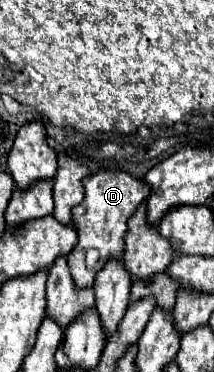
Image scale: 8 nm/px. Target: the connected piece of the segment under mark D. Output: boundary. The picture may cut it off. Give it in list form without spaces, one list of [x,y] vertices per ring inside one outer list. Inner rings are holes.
[[[100,169],[94,175],[88,175],[84,179],[84,201],[72,209],[72,223],[78,229],[78,243],[76,247],[68,253],[68,265],[74,277],[74,283],[78,287],[90,287],[94,283],[94,275],[106,265],[110,255],[122,257],[124,251],[124,237],[128,229],[128,219],[136,211],[136,207],[150,195],[150,187],[142,181],[132,177],[126,171],[116,171],[116,169]],[[88,249],[98,249],[100,259],[94,269],[86,269],[84,255]]]

